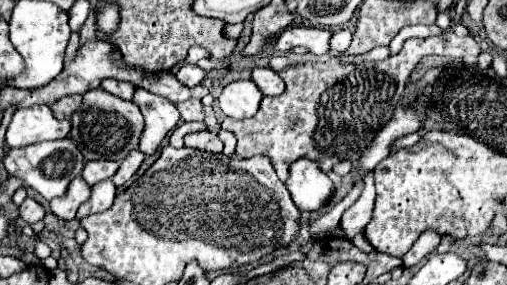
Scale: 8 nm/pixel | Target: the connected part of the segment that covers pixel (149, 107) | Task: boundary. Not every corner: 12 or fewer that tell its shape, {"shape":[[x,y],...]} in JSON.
{"shape":[[137,88],[133,102],[145,116],[139,150],[151,156],[177,126],[167,98]]}

